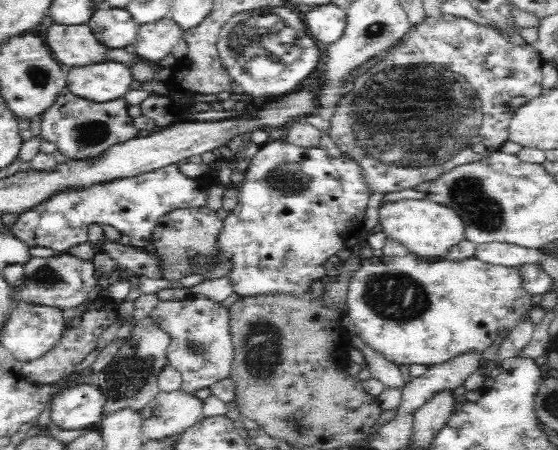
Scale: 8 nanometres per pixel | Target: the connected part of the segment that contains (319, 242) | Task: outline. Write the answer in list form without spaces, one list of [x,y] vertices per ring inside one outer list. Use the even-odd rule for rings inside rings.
[[[279,140],[268,142],[249,160],[249,166],[245,172],[241,186],[238,188],[237,206],[232,210],[232,213],[229,213],[223,219],[222,229],[216,235],[216,241],[214,241],[212,249],[206,255],[190,255],[190,257],[184,257],[186,258],[186,264],[188,264],[188,273],[203,275],[212,270],[218,263],[230,263],[232,267],[228,271],[228,280],[233,285],[233,291],[238,295],[243,295],[245,298],[259,295],[305,296],[308,293],[320,291],[322,289],[320,279],[326,275],[326,270],[329,267],[328,258],[331,255],[335,255],[342,244],[349,244],[364,230],[363,224],[366,204],[370,196],[370,192],[366,190],[366,185],[360,180],[360,166],[354,160],[350,158],[332,159],[321,147],[306,149],[288,142],[280,142]]]

